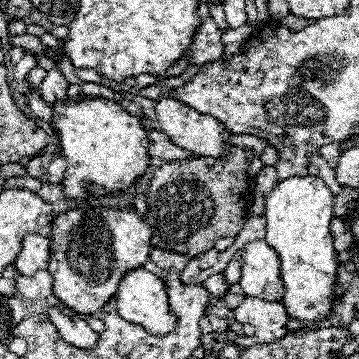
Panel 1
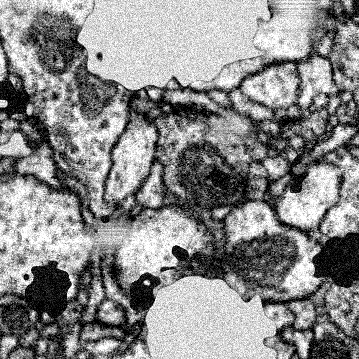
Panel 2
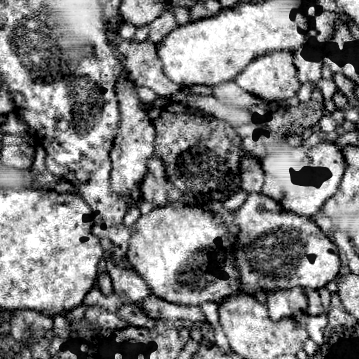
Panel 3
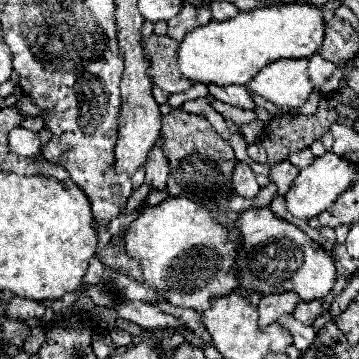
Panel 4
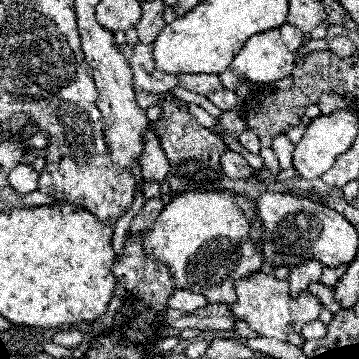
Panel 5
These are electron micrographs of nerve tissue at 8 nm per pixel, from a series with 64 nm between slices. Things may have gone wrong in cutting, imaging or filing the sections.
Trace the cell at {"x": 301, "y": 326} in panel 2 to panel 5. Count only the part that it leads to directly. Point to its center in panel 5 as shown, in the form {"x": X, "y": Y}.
{"x": 331, "y": 276}

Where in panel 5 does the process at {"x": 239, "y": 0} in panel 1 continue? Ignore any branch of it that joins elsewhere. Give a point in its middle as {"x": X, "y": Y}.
{"x": 23, "y": 178}

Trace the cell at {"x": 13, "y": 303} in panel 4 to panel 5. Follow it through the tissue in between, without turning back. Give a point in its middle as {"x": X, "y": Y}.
{"x": 71, "y": 339}

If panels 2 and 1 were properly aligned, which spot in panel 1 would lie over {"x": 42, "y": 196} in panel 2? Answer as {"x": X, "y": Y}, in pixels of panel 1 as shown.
{"x": 177, "y": 41}

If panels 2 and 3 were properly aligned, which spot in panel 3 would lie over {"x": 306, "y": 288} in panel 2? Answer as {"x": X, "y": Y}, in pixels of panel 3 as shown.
{"x": 315, "y": 276}

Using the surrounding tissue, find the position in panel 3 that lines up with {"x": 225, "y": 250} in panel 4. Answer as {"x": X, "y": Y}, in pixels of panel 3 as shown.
{"x": 231, "y": 246}

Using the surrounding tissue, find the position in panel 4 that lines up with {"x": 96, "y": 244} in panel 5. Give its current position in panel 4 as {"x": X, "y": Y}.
{"x": 83, "y": 222}

